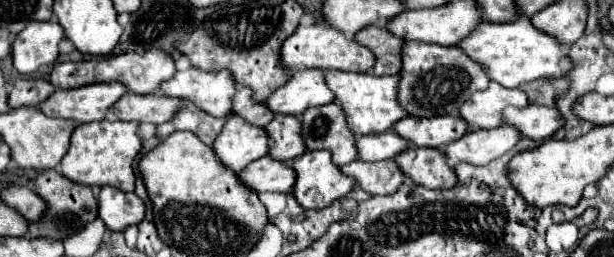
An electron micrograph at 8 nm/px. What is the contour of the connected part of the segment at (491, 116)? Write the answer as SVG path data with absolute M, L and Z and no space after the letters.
M489 83L485 91L471 95L471 99L459 107L459 115L469 125L479 129L493 129L501 125L501 111L507 105L523 109L529 105L529 99L521 89L507 89L499 83Z

